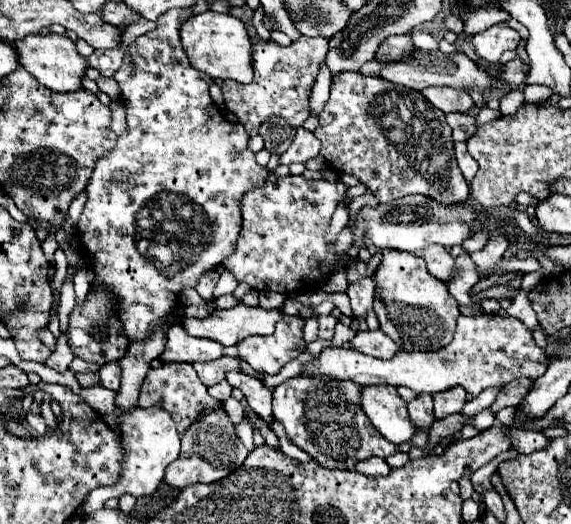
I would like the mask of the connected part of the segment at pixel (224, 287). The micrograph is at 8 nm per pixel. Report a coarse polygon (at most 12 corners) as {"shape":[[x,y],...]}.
{"shape":[[226,268],[220,274],[214,294],[232,294],[238,280]]}

